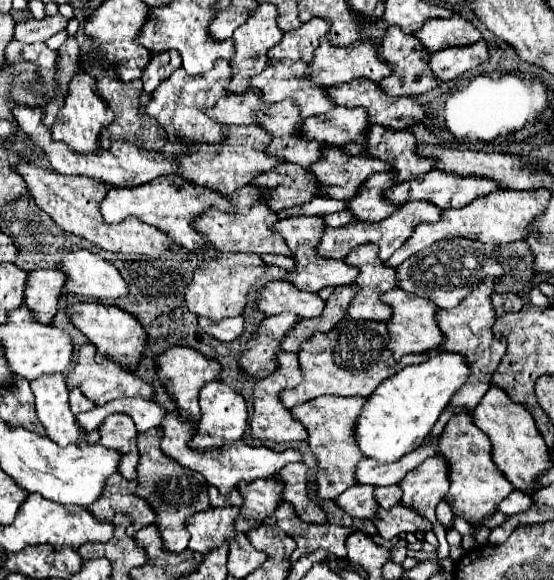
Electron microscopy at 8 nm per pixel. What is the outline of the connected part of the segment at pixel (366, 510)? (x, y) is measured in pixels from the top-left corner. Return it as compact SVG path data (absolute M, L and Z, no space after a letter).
M356 484L354 488L342 492L336 500L336 504L340 508L344 508L350 516L356 518L372 518L378 516L378 502L374 498L374 486L366 486L366 484Z

